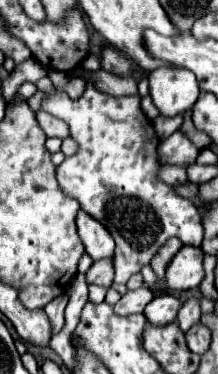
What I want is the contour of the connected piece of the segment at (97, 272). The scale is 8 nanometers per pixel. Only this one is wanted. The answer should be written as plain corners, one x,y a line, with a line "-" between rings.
96,260
90,270
86,272
86,282
88,284
98,284
98,286
112,286
112,276
114,276
114,266
112,260

